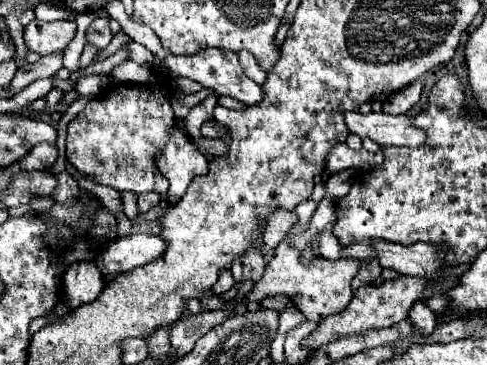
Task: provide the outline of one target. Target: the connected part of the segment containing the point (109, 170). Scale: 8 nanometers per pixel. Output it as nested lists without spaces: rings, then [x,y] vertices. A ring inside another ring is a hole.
[[[164,77],[157,78],[160,79],[145,84],[119,84],[91,100],[87,108],[69,122],[67,160],[77,172],[115,190],[131,190],[135,194],[151,190],[159,194],[167,192],[169,182],[159,172],[155,158],[163,152],[176,120],[171,108],[171,86]]]

